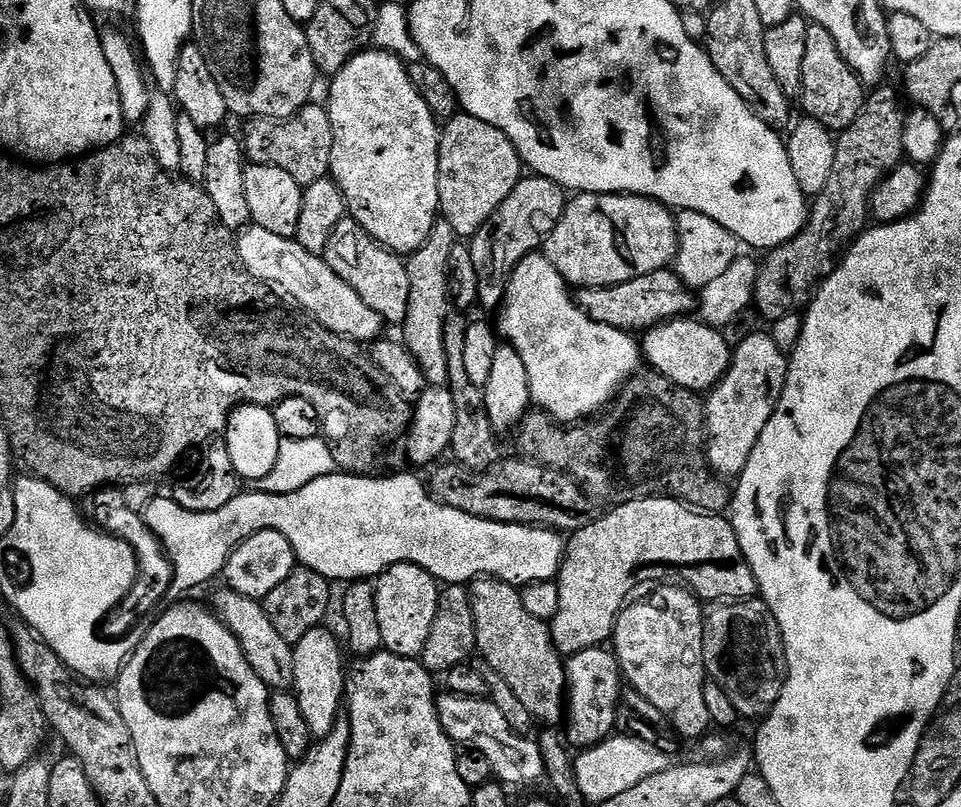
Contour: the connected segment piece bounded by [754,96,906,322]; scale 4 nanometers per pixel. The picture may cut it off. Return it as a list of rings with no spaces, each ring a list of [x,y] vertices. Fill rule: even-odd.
[[[882,97],[865,99],[864,108],[850,122],[850,126],[839,133],[834,154],[834,166],[830,169],[830,178],[826,182],[826,190],[818,194],[810,204],[808,222],[799,235],[780,248],[773,248],[759,265],[756,273],[756,294],[754,308],[757,308],[768,322],[778,318],[786,318],[786,314],[800,312],[811,301],[819,289],[821,280],[832,271],[834,261],[851,245],[857,236],[866,231],[870,224],[872,195],[885,176],[889,176],[905,159],[903,148],[903,130],[905,113],[899,112],[892,104],[887,104]]]

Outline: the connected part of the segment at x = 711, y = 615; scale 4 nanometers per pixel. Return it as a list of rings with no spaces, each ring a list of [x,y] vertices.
[[[753,598],[720,602],[707,609],[704,617],[704,667],[714,683],[726,690],[730,702],[734,702],[737,713],[743,719],[745,716],[748,720],[760,722],[771,714],[788,677],[788,663],[780,627],[763,600]]]

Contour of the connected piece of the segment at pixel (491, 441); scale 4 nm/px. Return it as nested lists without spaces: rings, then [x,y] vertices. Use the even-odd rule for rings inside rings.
[[[449,315],[446,326],[443,328],[443,346],[446,351],[447,388],[454,398],[455,424],[454,437],[451,439],[451,455],[453,459],[472,472],[485,472],[501,463],[499,437],[490,426],[489,415],[486,414],[485,398],[483,389],[470,382],[464,365],[464,352],[466,347],[466,330],[469,323],[463,319],[463,315]]]

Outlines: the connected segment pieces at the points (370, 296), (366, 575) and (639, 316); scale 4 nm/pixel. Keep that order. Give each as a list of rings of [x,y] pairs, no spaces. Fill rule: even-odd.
[[[345,218],[334,226],[334,235],[324,251],[324,261],[358,293],[358,298],[378,314],[381,321],[388,320],[396,326],[403,325],[406,318],[406,306],[410,306],[410,274],[407,263],[397,253],[389,248],[383,248],[372,236],[362,230],[356,220]]]
[[[333,474],[310,482],[310,486],[290,494],[240,490],[229,504],[217,512],[188,512],[171,498],[157,498],[150,502],[142,515],[149,527],[156,528],[168,540],[168,548],[172,548],[172,556],[176,556],[176,568],[180,568],[180,580],[176,580],[178,602],[185,599],[191,588],[200,588],[207,580],[219,577],[236,545],[262,530],[282,534],[282,538],[290,542],[297,561],[303,567],[313,568],[330,582],[372,580],[395,564],[417,564],[444,586],[468,586],[481,576],[492,576],[517,586],[537,584],[559,577],[566,547],[565,537],[551,528],[503,524],[454,510],[436,499],[425,481],[423,484],[416,476],[392,476],[389,480],[379,480],[376,474]]]
[[[665,270],[654,274],[642,274],[642,278],[634,278],[630,282],[622,282],[618,286],[605,288],[582,288],[575,293],[577,304],[594,322],[602,322],[602,326],[614,326],[614,330],[622,330],[629,334],[643,334],[650,328],[669,320],[678,320],[689,315],[688,312],[697,307],[698,300],[693,289],[688,288],[676,275],[675,271]]]

